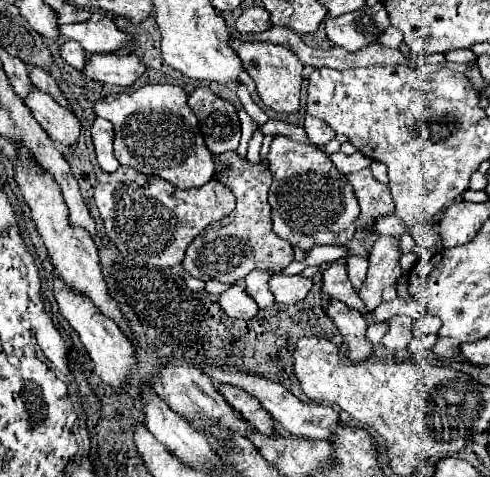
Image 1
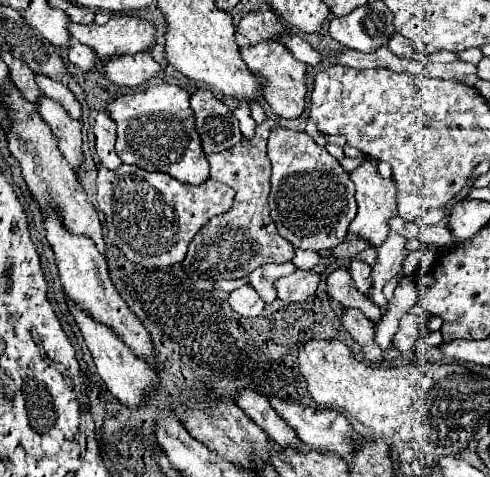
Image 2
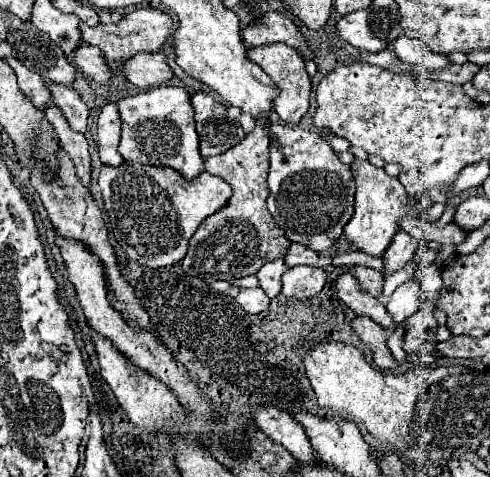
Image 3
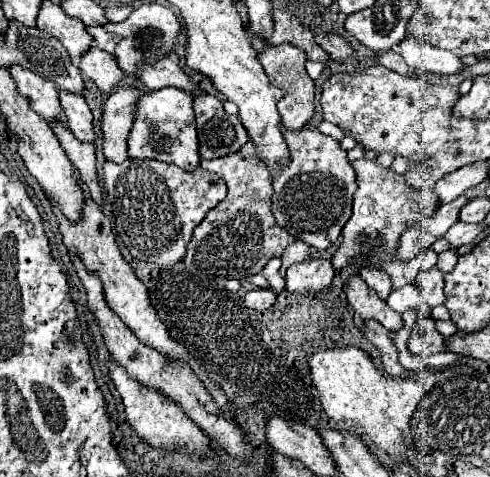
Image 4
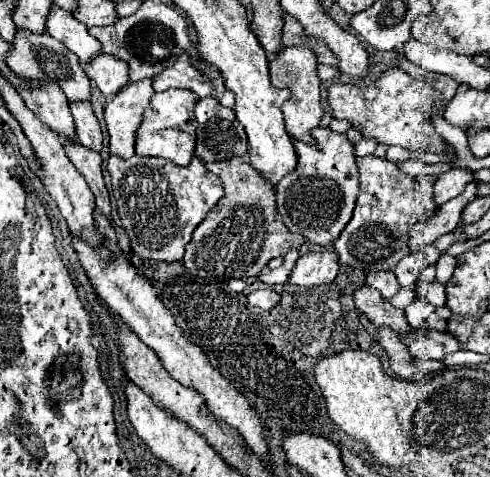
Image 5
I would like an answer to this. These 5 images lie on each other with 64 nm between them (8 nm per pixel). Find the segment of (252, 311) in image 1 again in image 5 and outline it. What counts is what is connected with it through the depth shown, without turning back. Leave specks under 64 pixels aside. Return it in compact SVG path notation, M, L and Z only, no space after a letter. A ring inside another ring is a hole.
M260 288L248 294L248 304L260 308L260 310L272 310L280 302L280 294L268 288Z

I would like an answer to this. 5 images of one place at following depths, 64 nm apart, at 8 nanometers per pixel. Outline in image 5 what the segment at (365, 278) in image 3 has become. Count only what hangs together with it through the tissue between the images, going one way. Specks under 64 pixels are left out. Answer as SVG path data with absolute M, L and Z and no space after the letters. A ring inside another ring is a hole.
M368 272L366 274L366 284L376 288L386 300L392 298L400 290L400 286L396 282L396 276L392 272Z

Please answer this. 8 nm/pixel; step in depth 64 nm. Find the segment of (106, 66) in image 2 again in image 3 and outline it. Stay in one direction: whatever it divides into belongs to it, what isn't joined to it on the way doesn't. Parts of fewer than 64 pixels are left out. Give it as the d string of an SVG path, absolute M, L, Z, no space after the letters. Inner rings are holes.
M140 52L122 64L122 78L138 88L152 88L174 78L160 52Z

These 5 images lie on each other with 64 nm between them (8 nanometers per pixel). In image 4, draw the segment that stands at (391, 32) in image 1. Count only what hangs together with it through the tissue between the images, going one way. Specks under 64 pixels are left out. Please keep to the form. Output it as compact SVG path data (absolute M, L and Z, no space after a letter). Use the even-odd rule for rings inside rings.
M404 38L398 46L400 46L400 54L402 54L404 62L412 68L422 68L422 70L438 74L438 76L456 74L464 68L464 64L452 52L434 48L434 46L426 44L424 40Z

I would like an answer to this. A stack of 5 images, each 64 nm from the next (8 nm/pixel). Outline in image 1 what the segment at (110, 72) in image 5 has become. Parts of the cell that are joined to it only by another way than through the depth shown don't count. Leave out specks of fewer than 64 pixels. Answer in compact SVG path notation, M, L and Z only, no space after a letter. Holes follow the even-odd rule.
M66 40L60 44L60 56L66 64L70 64L72 68L80 70L86 62L86 52L84 48L80 48L80 44L76 44L74 40Z

